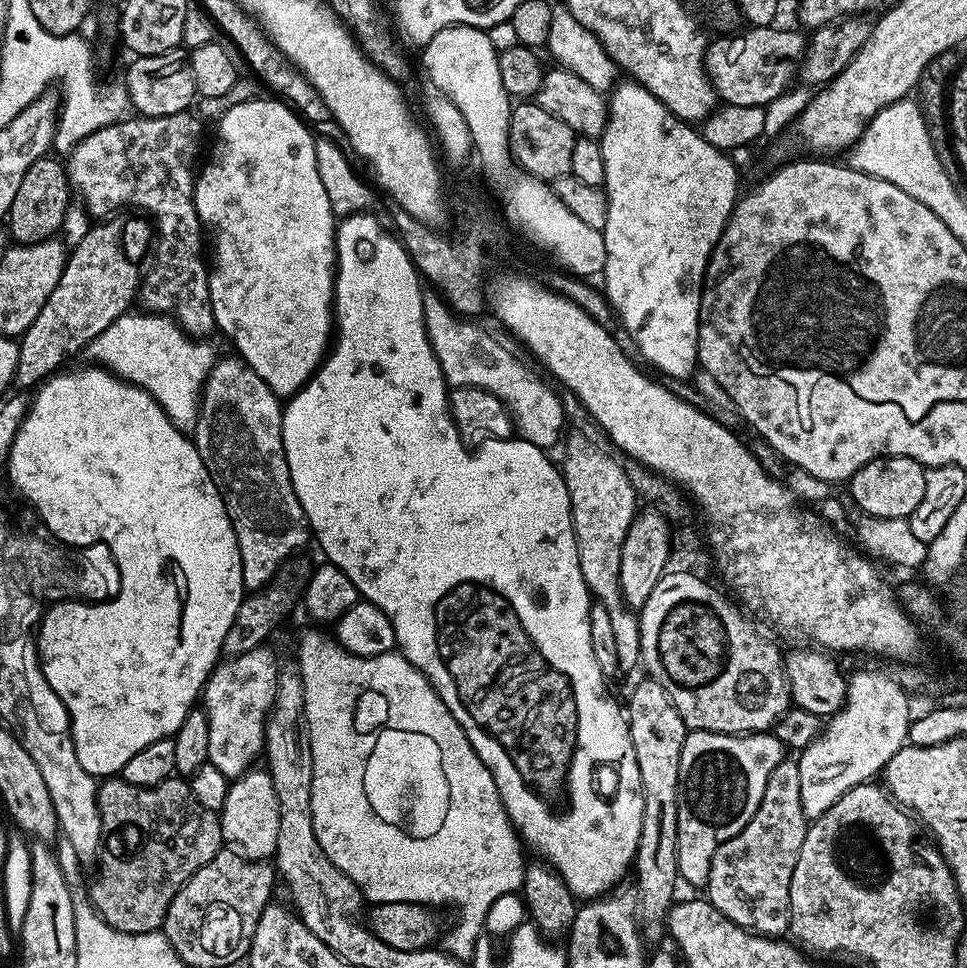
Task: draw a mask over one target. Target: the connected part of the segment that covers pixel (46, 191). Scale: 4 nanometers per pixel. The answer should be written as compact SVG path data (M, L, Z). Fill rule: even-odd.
M52 154L38 158L38 162L34 162L34 166L30 166L30 170L26 170L26 178L22 178L22 183L18 186L18 194L14 194L14 202L6 217L6 223L8 223L6 232L16 244L37 244L43 240L51 240L59 233L56 231L64 224L64 215L68 212L70 185L65 165L61 161L59 164L55 158L57 159Z

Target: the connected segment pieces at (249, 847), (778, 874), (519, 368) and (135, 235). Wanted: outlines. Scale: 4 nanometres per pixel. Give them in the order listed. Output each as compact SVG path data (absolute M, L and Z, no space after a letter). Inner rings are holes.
M253 767L229 783L226 802L221 806L218 815L225 845L231 846L247 860L271 861L275 857L278 825L282 822L282 814L272 775L263 767Z
M786 758L781 764L774 766L774 770L770 774L770 782L766 782L766 794L762 794L762 802L758 806L754 818L750 818L750 822L746 822L744 829L738 834L734 834L734 838L722 842L722 846L718 846L718 850L710 862L710 874L708 875L708 883L706 885L706 899L720 911L721 916L725 916L725 918L730 922L734 922L738 927L745 928L747 932L755 932L757 936L780 938L788 932L790 882L794 878L794 865L798 863L798 850L802 850L802 842L808 833L809 823L808 817L805 816L802 810L802 777L798 775L798 763L795 759Z
M428 294L424 298L424 325L428 331L428 340L432 344L434 354L442 366L444 379L448 381L452 388L470 386L471 388L481 388L490 394L494 394L508 407L514 421L514 428L523 439L528 440L534 446L545 450L552 450L552 447L565 435L564 432L564 404L507 348L504 344L499 344L488 332L483 332L471 319L457 316L439 295Z
M113 214L101 219L80 241L76 249L67 253L62 270L62 278L58 286L54 286L54 294L46 298L46 306L38 310L38 318L30 322L30 326L19 337L20 353L18 354L18 370L16 371L15 387L20 390L35 389L37 385L48 379L57 370L65 367L64 360L85 351L90 341L98 338L102 330L106 330L119 316L125 315L128 308L138 300L142 281L140 259L148 252L148 247L154 244L154 224L144 214Z

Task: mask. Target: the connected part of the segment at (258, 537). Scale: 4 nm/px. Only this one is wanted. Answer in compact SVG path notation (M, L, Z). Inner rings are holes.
M235 355L232 356L226 357L225 360L224 357L217 359L210 370L210 374L206 378L204 391L200 394L200 413L196 419L194 443L198 450L198 454L202 458L202 462L206 462L206 470L210 474L210 478L214 478L214 482L222 494L224 505L228 511L228 517L234 526L234 534L238 538L238 550L242 554L242 578L244 579L244 587L248 590L259 590L273 583L284 565L299 553L296 551L298 551L307 540L310 540L310 529L308 527L306 514L302 510L302 502L298 502L298 494L294 494L294 482L290 482L290 466L286 466L286 450L282 446L281 397L272 393L270 386L266 386L266 382L262 382L262 378L258 378L258 374L254 374L254 370L247 362L237 358Z

